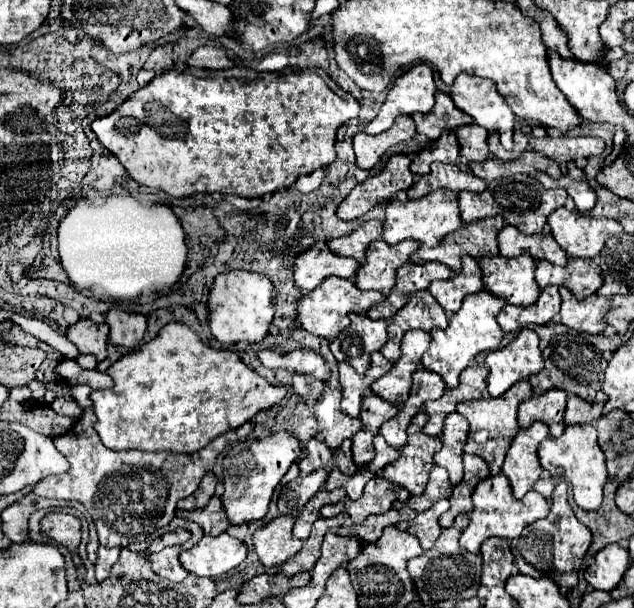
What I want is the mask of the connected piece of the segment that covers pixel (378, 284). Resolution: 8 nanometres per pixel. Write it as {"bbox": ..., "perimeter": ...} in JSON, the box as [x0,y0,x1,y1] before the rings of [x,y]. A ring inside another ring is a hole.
{"bbox":[355,240,419,294],"perimeter":[[[375,240],[369,244],[365,262],[359,266],[355,274],[355,284],[361,290],[377,290],[387,294],[393,288],[393,278],[397,268],[409,262],[409,256],[419,248],[419,242],[405,240],[395,246],[385,244],[383,240]]]}

